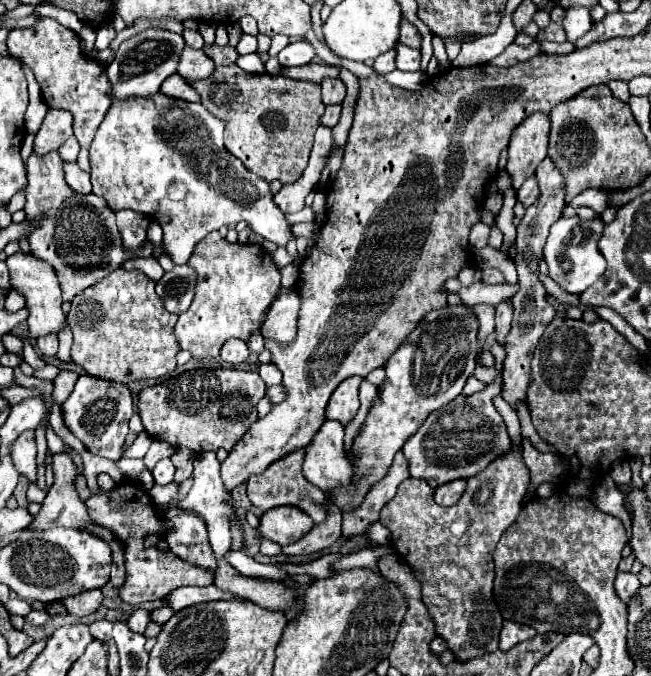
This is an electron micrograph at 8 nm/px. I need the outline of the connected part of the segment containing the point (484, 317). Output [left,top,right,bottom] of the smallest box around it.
[473,303,495,341]

